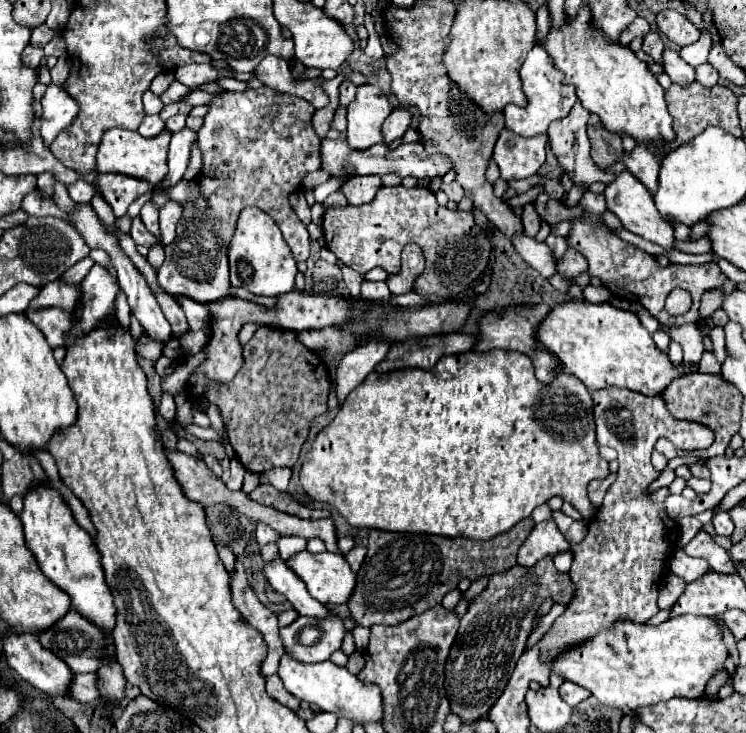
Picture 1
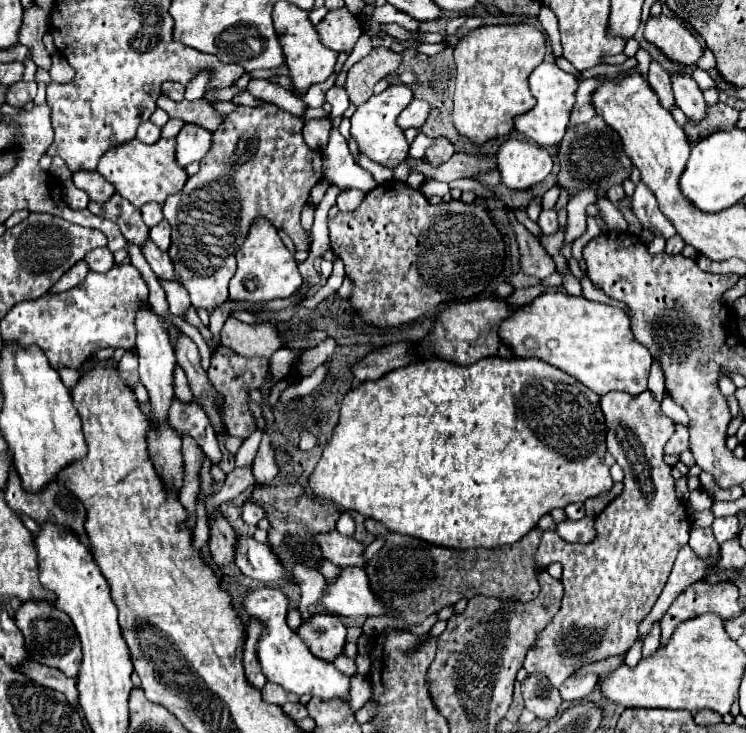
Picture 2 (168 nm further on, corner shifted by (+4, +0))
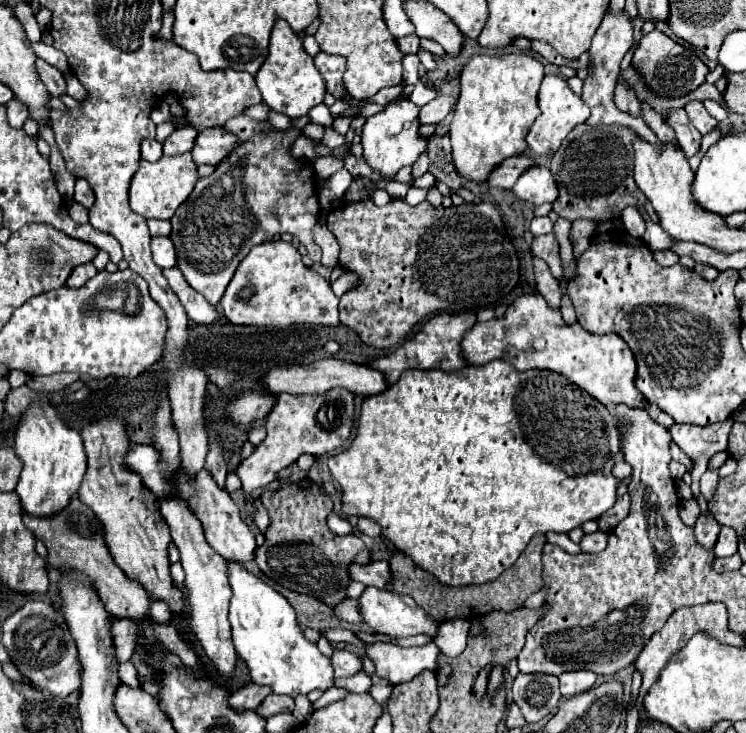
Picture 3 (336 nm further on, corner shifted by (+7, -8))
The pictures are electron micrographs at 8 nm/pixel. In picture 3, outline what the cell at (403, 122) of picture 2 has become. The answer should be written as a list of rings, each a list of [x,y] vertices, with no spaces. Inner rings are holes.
[[[443,94],[443,96],[435,98],[433,102],[425,104],[421,108],[421,114],[419,114],[421,124],[439,124],[453,110],[455,102],[457,102],[457,98],[453,98],[449,94]]]

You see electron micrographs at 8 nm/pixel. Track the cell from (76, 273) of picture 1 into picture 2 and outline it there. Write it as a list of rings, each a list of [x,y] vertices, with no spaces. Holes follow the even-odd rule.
[[[96,248],[94,252],[88,252],[84,256],[84,262],[94,272],[106,272],[114,266],[114,258],[112,258],[112,252],[108,248]]]

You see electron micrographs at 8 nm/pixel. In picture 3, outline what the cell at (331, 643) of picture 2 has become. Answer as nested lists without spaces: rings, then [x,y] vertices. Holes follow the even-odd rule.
[[[335,650],[331,664],[335,668],[335,676],[355,676],[363,670],[363,660],[347,650]]]

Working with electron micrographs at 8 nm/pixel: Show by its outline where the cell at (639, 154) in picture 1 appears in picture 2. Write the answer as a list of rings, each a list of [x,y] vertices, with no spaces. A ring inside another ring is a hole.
[[[642,180],[636,184],[632,208],[638,220],[642,222],[642,226],[650,230],[652,234],[662,236],[662,238],[670,238],[676,234],[674,224],[670,224],[670,220],[666,220],[666,216],[660,212],[654,192],[650,192],[650,188]]]

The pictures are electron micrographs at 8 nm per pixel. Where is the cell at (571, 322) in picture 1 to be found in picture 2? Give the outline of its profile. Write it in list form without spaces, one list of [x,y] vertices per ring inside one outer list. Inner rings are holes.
[[[548,290],[506,318],[498,334],[518,358],[540,358],[572,374],[598,396],[612,390],[636,396],[648,386],[652,356],[648,348],[638,344],[630,328],[630,318],[620,308],[592,302],[584,296],[574,298],[564,292]]]

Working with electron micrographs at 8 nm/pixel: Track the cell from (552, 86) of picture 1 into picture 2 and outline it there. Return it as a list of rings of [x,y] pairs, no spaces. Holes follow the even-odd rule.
[[[542,62],[534,68],[530,74],[530,90],[536,98],[536,106],[520,116],[514,118],[514,130],[524,134],[526,138],[538,142],[540,146],[556,146],[560,144],[566,128],[568,128],[568,116],[574,106],[574,92],[578,84],[576,78],[564,70],[560,70],[554,62]]]

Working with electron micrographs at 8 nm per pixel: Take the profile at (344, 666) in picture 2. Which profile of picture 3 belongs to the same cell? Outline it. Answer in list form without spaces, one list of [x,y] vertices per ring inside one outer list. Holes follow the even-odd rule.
[[[361,672],[355,678],[335,678],[333,686],[335,688],[345,688],[347,692],[369,692],[371,678],[365,672]]]

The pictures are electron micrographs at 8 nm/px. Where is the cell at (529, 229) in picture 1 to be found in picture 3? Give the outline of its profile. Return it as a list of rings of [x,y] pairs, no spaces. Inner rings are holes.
[[[561,280],[561,288],[563,288],[563,292],[565,292],[565,296],[563,296],[563,304],[561,304],[563,320],[565,320],[567,324],[575,324],[575,322],[577,322],[577,318],[575,318],[575,310],[573,310],[573,306],[571,306],[571,302],[569,302],[567,288],[565,288],[565,282],[563,282],[563,280]]]

